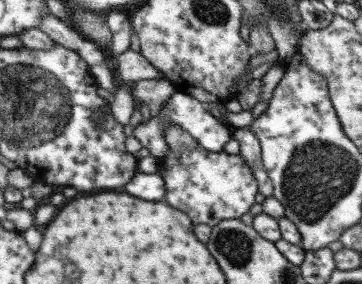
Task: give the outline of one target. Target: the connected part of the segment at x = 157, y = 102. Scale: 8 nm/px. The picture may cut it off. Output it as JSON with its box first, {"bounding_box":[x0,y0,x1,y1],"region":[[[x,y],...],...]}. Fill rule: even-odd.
{"bounding_box":[132,78,175,116],"region":[[[165,78],[140,79],[132,86],[134,99],[140,105],[146,105],[152,116],[161,112],[175,92],[173,84]]]}

